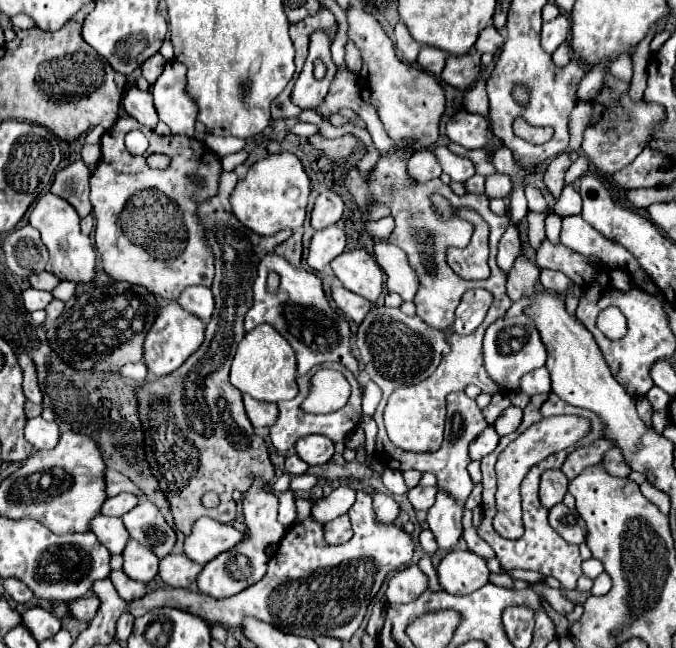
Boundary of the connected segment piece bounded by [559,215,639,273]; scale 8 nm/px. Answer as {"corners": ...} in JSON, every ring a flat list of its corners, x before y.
{"corners":[[581,215,563,217,559,241,565,247,589,257,593,263,601,263,605,267,631,269,631,273,639,269,639,263,623,245,611,243,609,239,605,239,587,221,583,221]]}

